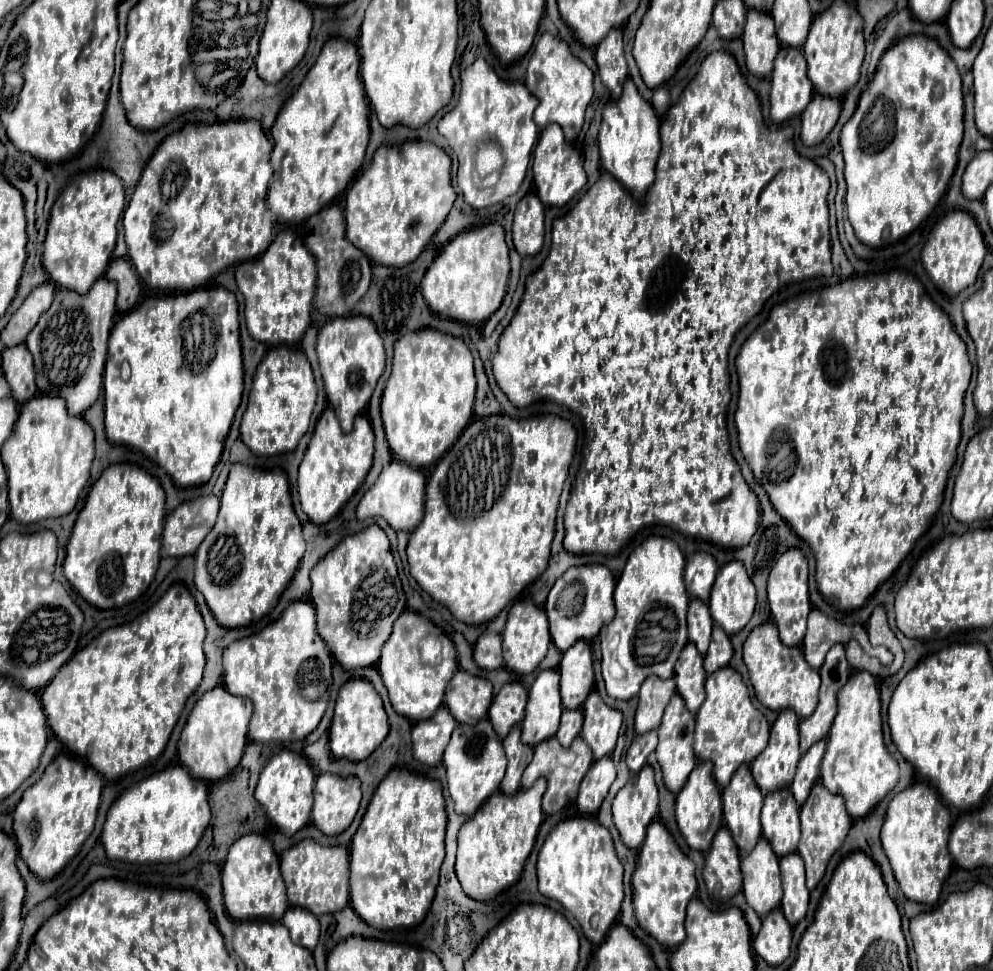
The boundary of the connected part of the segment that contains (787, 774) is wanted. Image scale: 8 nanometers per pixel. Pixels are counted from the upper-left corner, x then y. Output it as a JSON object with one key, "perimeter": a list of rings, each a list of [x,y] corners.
{"perimeter":[[[782,710],[770,730],[766,750],[750,766],[762,794],[788,788],[794,780],[798,760],[798,716],[792,710]]]}

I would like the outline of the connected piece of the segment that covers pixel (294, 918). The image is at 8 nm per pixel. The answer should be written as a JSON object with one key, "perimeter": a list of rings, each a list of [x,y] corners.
{"perimeter":[[[288,908],[284,914],[284,926],[290,930],[292,942],[298,946],[304,946],[308,950],[314,950],[320,938],[320,924],[318,918],[312,912],[306,912],[304,908]]]}

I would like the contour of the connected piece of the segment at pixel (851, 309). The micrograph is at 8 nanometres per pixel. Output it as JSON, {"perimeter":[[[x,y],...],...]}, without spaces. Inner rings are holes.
{"perimeter":[[[896,270],[888,274],[848,278],[840,284],[826,286],[820,292],[810,292],[778,304],[770,312],[770,318],[742,344],[736,368],[740,376],[740,398],[736,410],[738,442],[754,478],[768,492],[776,512],[812,548],[816,558],[816,582],[824,600],[838,610],[862,608],[876,588],[900,566],[942,504],[946,480],[956,462],[956,450],[960,444],[964,392],[972,378],[972,366],[964,342],[956,334],[948,314],[932,302],[926,288],[912,274]]]}

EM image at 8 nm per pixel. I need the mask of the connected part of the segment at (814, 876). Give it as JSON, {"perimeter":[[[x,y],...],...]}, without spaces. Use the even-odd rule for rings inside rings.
{"perimeter":[[[816,782],[806,804],[800,808],[802,838],[798,844],[798,854],[802,856],[802,860],[806,864],[806,886],[808,886],[808,890],[814,890],[816,884],[822,880],[832,854],[842,846],[850,826],[852,826],[852,818],[846,812],[842,796],[834,796],[834,794],[826,792],[826,788],[822,788],[822,784]]]}

